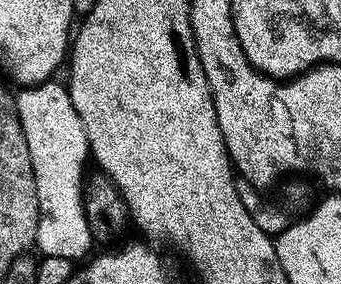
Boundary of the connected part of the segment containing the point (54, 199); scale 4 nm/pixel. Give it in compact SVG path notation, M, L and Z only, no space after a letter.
M57 83L39 84L35 88L22 91L22 96L16 97L17 113L21 119L23 134L27 138L27 146L31 150L35 186L41 207L36 247L39 252L41 248L42 257L67 258L81 262L95 248L93 231L85 213L85 163L90 163L91 149L87 130L71 102L68 87L64 83Z

